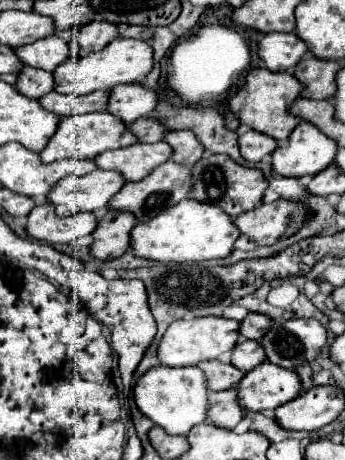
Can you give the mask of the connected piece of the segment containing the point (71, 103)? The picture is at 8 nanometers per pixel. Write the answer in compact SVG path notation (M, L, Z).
M94 91L88 95L62 95L62 93L48 93L40 99L42 107L60 115L82 115L82 113L94 113L94 111L106 111L110 99L110 91Z

